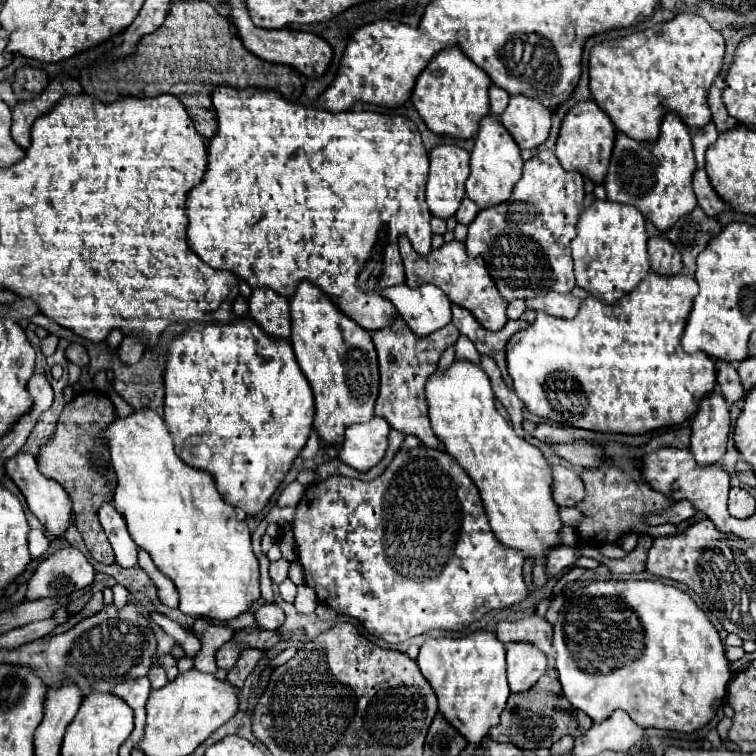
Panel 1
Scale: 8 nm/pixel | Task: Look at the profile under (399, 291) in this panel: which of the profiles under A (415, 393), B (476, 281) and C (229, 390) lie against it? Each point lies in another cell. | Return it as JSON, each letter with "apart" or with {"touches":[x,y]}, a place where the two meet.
{"A":{"touches":[414,333]},"B":{"touches":[431,284]},"C":"apart"}

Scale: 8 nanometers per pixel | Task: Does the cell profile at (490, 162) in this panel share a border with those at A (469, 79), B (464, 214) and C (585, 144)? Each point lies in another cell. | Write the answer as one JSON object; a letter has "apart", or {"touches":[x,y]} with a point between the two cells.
{"A":{"touches":[478,124]},"B":{"touches":[473,201]},"C":"apart"}

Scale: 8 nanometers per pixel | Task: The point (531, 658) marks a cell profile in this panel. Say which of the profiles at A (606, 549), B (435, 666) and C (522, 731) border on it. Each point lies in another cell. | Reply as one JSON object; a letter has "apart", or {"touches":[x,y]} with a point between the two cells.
{"A":"apart","B":{"touches":[505,668]},"C":{"touches":[531,686]}}

